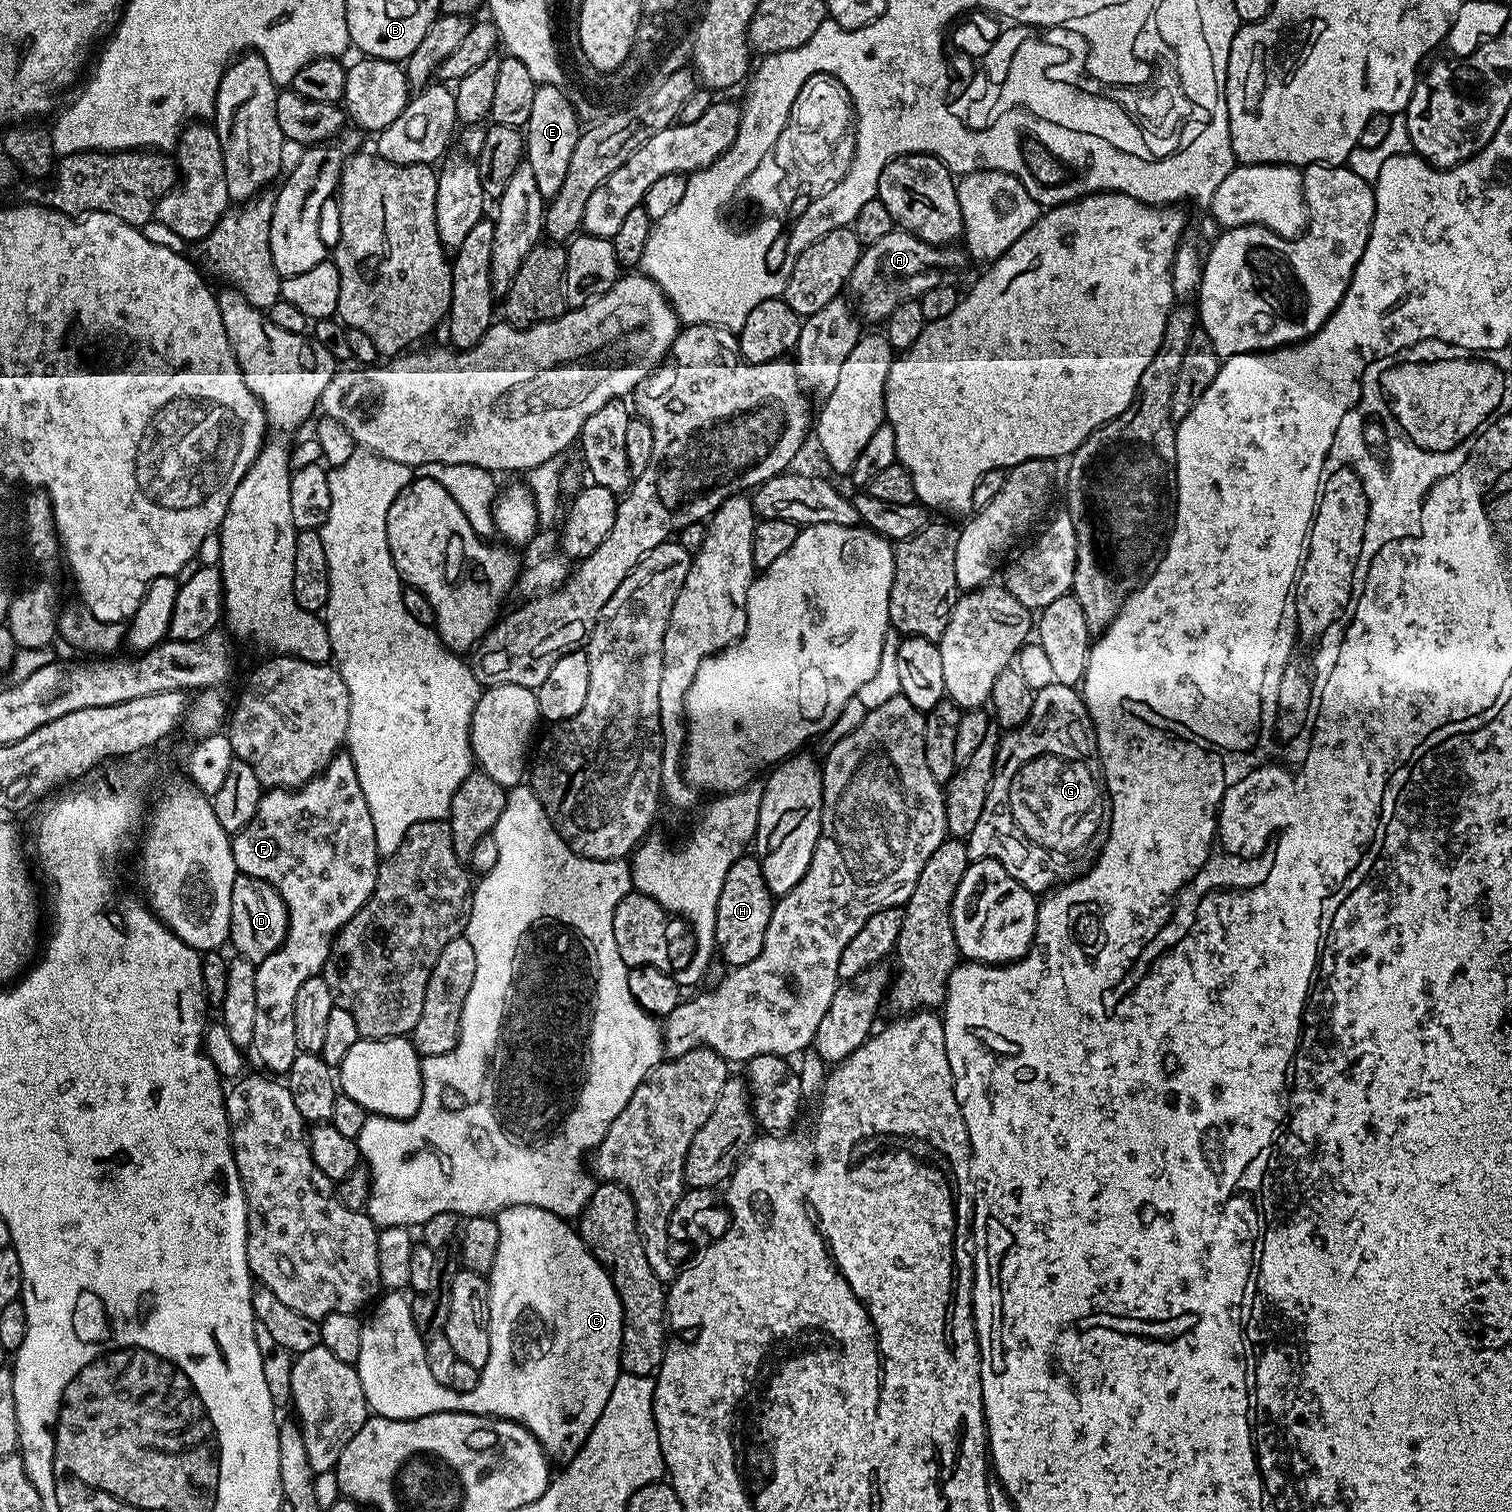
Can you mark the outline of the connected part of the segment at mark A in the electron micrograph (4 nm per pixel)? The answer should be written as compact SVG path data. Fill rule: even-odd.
M894 230L886 234L886 238L878 238L878 242L867 245L861 251L858 266L854 266L847 287L856 291L860 299L858 312L865 321L883 321L902 302L919 300L926 290L941 284L945 279L944 272L962 267L964 260L965 253L960 248L956 249L956 246L928 244L911 232Z

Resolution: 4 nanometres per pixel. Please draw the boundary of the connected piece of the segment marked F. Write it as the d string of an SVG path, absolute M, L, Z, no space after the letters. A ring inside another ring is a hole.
M344 750L337 752L335 758L313 780L306 782L300 788L291 790L287 788L267 789L260 797L254 818L250 818L250 822L242 831L231 837L231 842L237 873L253 876L259 880L264 880L270 886L274 886L274 890L278 890L282 902L288 908L288 933L282 946L278 950L274 950L274 954L267 956L261 964L256 965L254 990L258 993L258 1015L254 1017L254 1038L251 1047L251 1051L256 1052L257 1058L269 1068L269 1070L267 1069L269 1073L286 1074L290 1070L290 1066L294 1066L294 1058L298 1051L294 1038L294 998L298 994L298 989L302 987L302 982L306 982L306 978L314 978L323 973L324 963L330 954L334 938L340 933L342 926L346 926L346 922L350 922L350 918L354 918L354 914L358 914L361 906L371 898L376 885L376 872L380 869L382 857L377 852L374 842L374 821L370 818L370 806L366 806L366 794L362 794L362 782L358 782L358 770L354 770L351 756Z

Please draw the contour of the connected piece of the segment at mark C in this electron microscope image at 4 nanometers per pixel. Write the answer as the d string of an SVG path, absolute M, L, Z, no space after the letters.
M523 1204L522 1206L503 1208L501 1212L495 1213L494 1219L498 1222L500 1233L498 1234L498 1254L494 1256L494 1266L491 1272L487 1273L490 1358L486 1362L486 1366L480 1369L478 1386L474 1386L474 1390L469 1392L456 1392L448 1385L437 1382L434 1374L430 1374L430 1366L426 1366L425 1337L420 1336L419 1330L416 1329L416 1320L412 1317L412 1308L408 1305L407 1298L404 1297L405 1293L400 1290L392 1290L387 1293L388 1297L384 1301L381 1299L371 1309L372 1317L363 1321L362 1347L355 1365L358 1378L362 1378L362 1394L366 1394L368 1407L375 1415L391 1420L413 1420L435 1412L472 1412L475 1416L494 1416L502 1420L512 1420L526 1430L530 1430L530 1434L534 1434L536 1441L544 1447L544 1455L548 1457L549 1461L567 1462L575 1458L578 1450L582 1450L590 1430L594 1430L598 1418L602 1418L602 1410L606 1410L606 1402L614 1390L614 1382L618 1382L620 1377L622 1371L620 1351L622 1350L622 1326L624 1325L622 1302L614 1290L614 1282L609 1278L608 1271L593 1258L589 1248L580 1241L579 1231L573 1225L571 1228L568 1225L571 1223L565 1217L555 1216L553 1212L547 1212L538 1206Z

